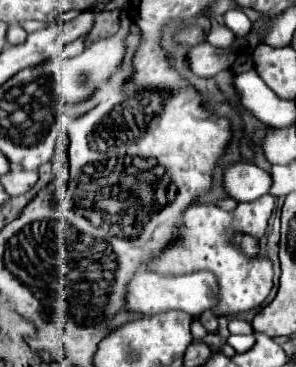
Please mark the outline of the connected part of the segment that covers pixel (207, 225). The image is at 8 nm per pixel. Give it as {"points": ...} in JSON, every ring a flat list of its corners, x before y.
{"points":[[264,194,258,200,242,202,234,212,224,212,214,208,212,204,192,204,182,218,182,236,180,242,166,248,158,258,148,264,148,270,156,270,162,274,188,274,194,270,210,270,218,276,220,294,218,306,214,308,216,316,224,316,228,312,244,312,260,306,272,288,272,262,268,258,248,258,236,250,232,244,232,236,236,232,254,234,262,238,266,234,268,218,274,208,274,196]]}

